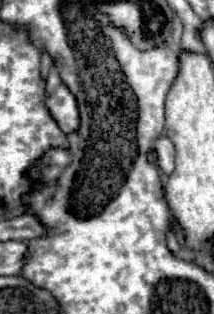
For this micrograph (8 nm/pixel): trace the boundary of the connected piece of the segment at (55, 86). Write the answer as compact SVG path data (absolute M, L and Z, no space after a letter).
M56 64L50 66L50 74L46 78L46 106L62 132L70 134L78 130L78 124L80 124L78 104L70 88L62 82Z

